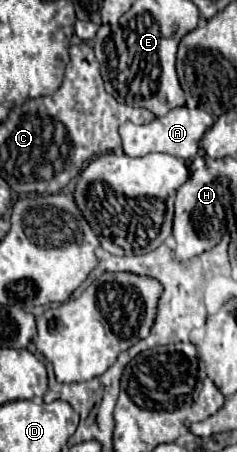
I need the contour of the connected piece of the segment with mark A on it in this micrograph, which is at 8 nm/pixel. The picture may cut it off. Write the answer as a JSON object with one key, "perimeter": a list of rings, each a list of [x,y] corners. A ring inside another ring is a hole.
{"perimeter":[[[198,100],[198,105],[193,109],[189,109],[185,103],[183,106],[175,108],[175,110],[169,110],[165,116],[155,118],[155,120],[149,122],[149,124],[137,126],[137,124],[133,124],[133,122],[125,122],[125,124],[119,128],[119,134],[121,134],[121,140],[123,140],[123,150],[125,150],[125,154],[127,154],[127,156],[133,156],[133,158],[139,158],[139,156],[147,156],[147,154],[151,154],[151,152],[163,152],[163,154],[171,154],[171,156],[181,158],[181,160],[193,158],[193,156],[197,154],[197,150],[199,150],[201,136],[203,136],[205,130],[209,130],[211,124],[213,124],[213,118],[211,118],[207,112],[199,112],[197,116],[191,116],[191,112],[189,112],[202,111],[201,109]]]}

